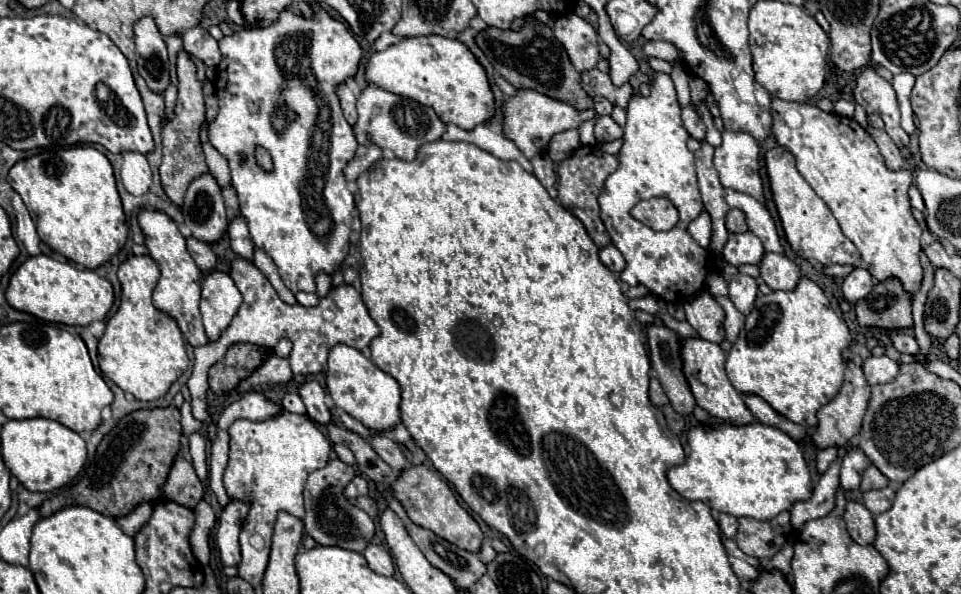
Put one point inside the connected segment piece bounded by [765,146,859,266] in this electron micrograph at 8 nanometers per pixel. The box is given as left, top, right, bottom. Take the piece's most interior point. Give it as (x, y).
(811, 229)

